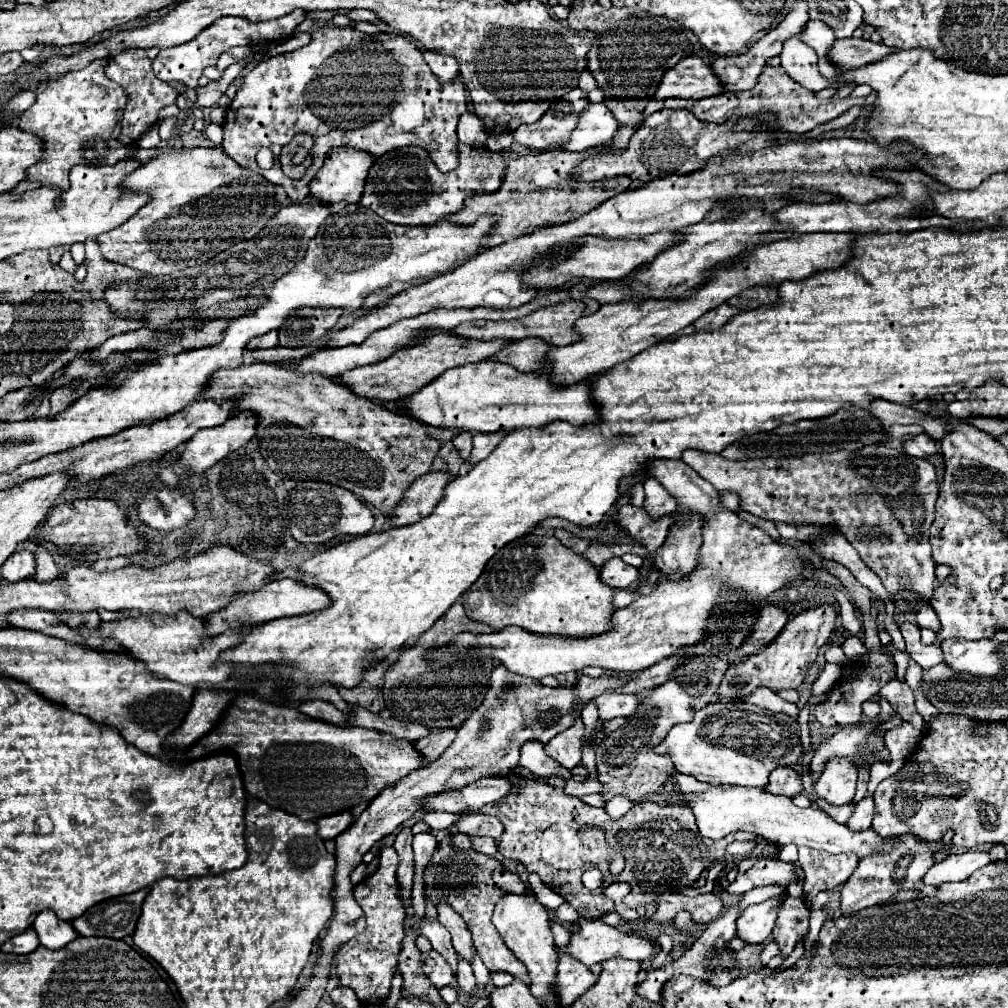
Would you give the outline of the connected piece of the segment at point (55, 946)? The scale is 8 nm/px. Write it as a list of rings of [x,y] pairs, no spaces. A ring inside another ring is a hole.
[[[44,910],[36,916],[34,930],[40,938],[40,944],[44,944],[50,950],[60,950],[68,942],[78,938],[78,932],[72,928],[72,924],[60,920],[52,910]]]

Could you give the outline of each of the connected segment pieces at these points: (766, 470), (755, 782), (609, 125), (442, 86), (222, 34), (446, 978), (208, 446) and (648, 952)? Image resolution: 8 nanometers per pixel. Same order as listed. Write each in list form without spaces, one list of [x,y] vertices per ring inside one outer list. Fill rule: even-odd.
[[[876,444],[876,454],[872,454],[872,446],[868,448],[862,448],[860,452],[822,452],[822,454],[802,454],[802,456],[788,456],[788,458],[760,458],[760,460],[746,460],[746,462],[734,462],[734,460],[726,460],[724,456],[720,454],[706,454],[706,452],[698,452],[698,450],[686,450],[682,460],[692,468],[696,470],[704,480],[708,480],[716,490],[734,490],[740,494],[742,502],[740,502],[740,508],[754,514],[754,516],[760,516],[764,520],[772,520],[772,522],[786,522],[786,524],[816,524],[816,526],[830,526],[830,524],[836,524],[836,528],[840,530],[840,534],[844,534],[844,538],[853,544],[862,562],[874,572],[880,576],[884,588],[892,594],[896,595],[904,586],[912,588],[914,592],[930,598],[934,594],[934,580],[936,580],[936,562],[932,560],[930,556],[930,544],[928,544],[928,532],[930,532],[930,526],[932,526],[932,520],[934,520],[934,504],[936,504],[936,498],[938,498],[938,478],[936,478],[936,470],[934,466],[928,462],[928,460],[920,460],[920,458],[912,458],[900,450],[882,450],[882,448],[890,448],[890,446],[884,446],[884,444]],[[868,528],[880,528],[880,532],[884,532],[884,536],[888,536],[892,540],[892,544],[880,544],[874,542],[874,540],[868,540],[873,543],[863,543],[866,540],[856,540],[856,530],[858,532],[868,532]]]
[[[716,702],[702,708],[702,718],[696,718],[688,724],[674,726],[668,736],[654,748],[656,754],[668,754],[674,762],[674,768],[680,774],[690,774],[700,782],[720,786],[720,784],[732,784],[732,786],[758,786],[764,788],[768,784],[768,776],[778,766],[796,766],[798,764],[798,752],[804,754],[800,744],[800,726],[796,720],[792,720],[786,714],[774,714],[766,712],[748,702],[732,704],[732,702]]]
[[[588,104],[580,114],[576,130],[568,138],[568,144],[564,144],[564,150],[588,152],[614,138],[618,128],[620,124],[604,104]]]
[[[318,28],[318,30],[314,30],[314,32],[312,32],[312,40],[310,40],[310,44],[308,44],[308,46],[298,48],[298,50],[288,52],[288,54],[280,54],[280,56],[268,58],[268,60],[264,60],[264,62],[256,64],[250,72],[246,72],[246,74],[242,76],[242,86],[240,86],[240,90],[238,90],[236,98],[234,98],[234,100],[232,100],[232,104],[226,108],[226,122],[224,122],[224,142],[222,142],[222,148],[224,148],[224,152],[226,152],[232,160],[236,160],[242,168],[250,168],[250,170],[254,170],[254,172],[260,172],[260,174],[262,174],[264,170],[260,170],[260,168],[258,168],[258,164],[256,164],[256,152],[258,152],[262,146],[266,146],[266,148],[270,148],[270,150],[272,150],[274,158],[278,158],[278,156],[280,156],[282,146],[284,146],[284,144],[288,144],[288,142],[292,140],[292,136],[296,134],[296,130],[300,130],[300,128],[292,126],[292,112],[296,114],[296,112],[298,112],[298,110],[302,110],[302,108],[314,108],[314,106],[354,106],[354,104],[358,104],[358,102],[364,102],[364,106],[366,106],[366,104],[386,106],[386,104],[380,104],[380,94],[384,94],[384,96],[382,96],[382,98],[384,98],[384,102],[390,102],[388,106],[396,104],[396,122],[400,122],[402,130],[406,132],[406,126],[412,126],[412,128],[410,128],[410,132],[412,132],[412,134],[410,134],[408,138],[404,136],[404,146],[428,148],[428,154],[430,154],[432,162],[436,164],[436,168],[438,168],[440,172],[450,172],[450,170],[454,170],[454,168],[458,166],[458,150],[456,150],[458,136],[456,136],[456,126],[458,126],[458,118],[466,112],[466,90],[464,90],[464,84],[462,84],[460,80],[440,82],[440,80],[438,80],[438,78],[430,72],[430,66],[424,62],[422,52],[420,52],[420,50],[418,50],[418,48],[416,48],[416,46],[414,46],[408,38],[404,38],[404,36],[400,36],[400,34],[376,34],[376,36],[368,36],[368,34],[364,34],[364,32],[356,30],[356,28]],[[370,94],[378,94],[378,100],[372,100],[372,102],[370,102]]]
[[[294,10],[288,16],[276,18],[276,20],[266,20],[266,22],[248,22],[244,18],[236,18],[236,16],[224,16],[220,20],[216,20],[212,26],[208,26],[206,30],[202,30],[194,40],[180,44],[180,46],[172,46],[172,48],[164,48],[160,50],[160,54],[156,56],[152,70],[156,72],[156,76],[164,82],[180,82],[186,88],[196,88],[198,86],[198,78],[202,76],[206,66],[216,66],[218,56],[222,52],[226,52],[228,48],[234,46],[248,46],[248,44],[256,44],[256,42],[274,42],[284,38],[290,38],[290,34],[294,32],[294,28],[306,18],[304,10]]]
[[[436,950],[422,954],[422,968],[424,968],[424,974],[430,978],[430,982],[436,988],[442,988],[442,986],[454,982],[452,968],[448,966],[448,962]]]
[[[240,410],[230,416],[222,426],[204,428],[194,434],[186,442],[186,450],[182,452],[180,462],[196,472],[204,472],[206,468],[220,462],[228,452],[242,448],[256,436],[258,414],[252,410]]]
[[[580,920],[578,926],[580,926],[578,932],[570,934],[568,944],[560,948],[560,954],[576,956],[576,960],[580,960],[580,962],[586,964],[586,966],[592,966],[592,964],[596,964],[596,962],[604,962],[604,960],[610,960],[610,958],[616,958],[616,956],[630,958],[630,960],[640,960],[640,962],[644,962],[646,958],[652,956],[654,942],[648,940],[648,938],[642,938],[642,936],[636,936],[636,934],[620,932],[618,928],[608,926],[608,924],[604,924],[602,920]]]

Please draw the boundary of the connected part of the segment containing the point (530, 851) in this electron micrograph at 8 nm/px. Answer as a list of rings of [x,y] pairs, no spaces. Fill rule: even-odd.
[[[508,774],[508,778],[512,780],[512,792],[504,800],[480,810],[480,814],[496,816],[504,826],[503,834],[495,840],[498,851],[505,858],[522,862],[528,872],[536,872],[542,882],[574,906],[582,918],[602,918],[614,912],[614,904],[604,898],[602,888],[588,890],[582,884],[580,878],[590,866],[596,866],[604,874],[606,884],[628,882],[632,886],[632,892],[624,898],[626,906],[638,908],[658,902],[660,910],[650,918],[654,922],[670,922],[680,910],[688,910],[694,922],[708,924],[724,912],[724,904],[714,892],[702,894],[700,898],[674,892],[676,888],[694,888],[704,868],[724,858],[726,846],[734,842],[734,834],[718,842],[702,838],[692,810],[686,804],[660,806],[642,802],[632,806],[620,820],[612,820],[604,808],[586,806],[580,798],[566,796],[564,790],[552,788],[544,780],[528,780],[516,774]],[[550,828],[552,840],[548,836]],[[618,852],[624,854],[626,868],[620,876],[610,878],[608,864]]]

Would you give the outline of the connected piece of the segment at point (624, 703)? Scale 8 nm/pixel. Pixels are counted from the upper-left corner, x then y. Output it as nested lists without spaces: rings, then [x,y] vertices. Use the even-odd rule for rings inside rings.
[[[606,692],[604,696],[598,696],[594,702],[596,702],[596,708],[598,708],[598,718],[602,722],[608,722],[608,720],[618,718],[618,716],[634,714],[640,700],[636,696],[630,696],[630,694]]]

